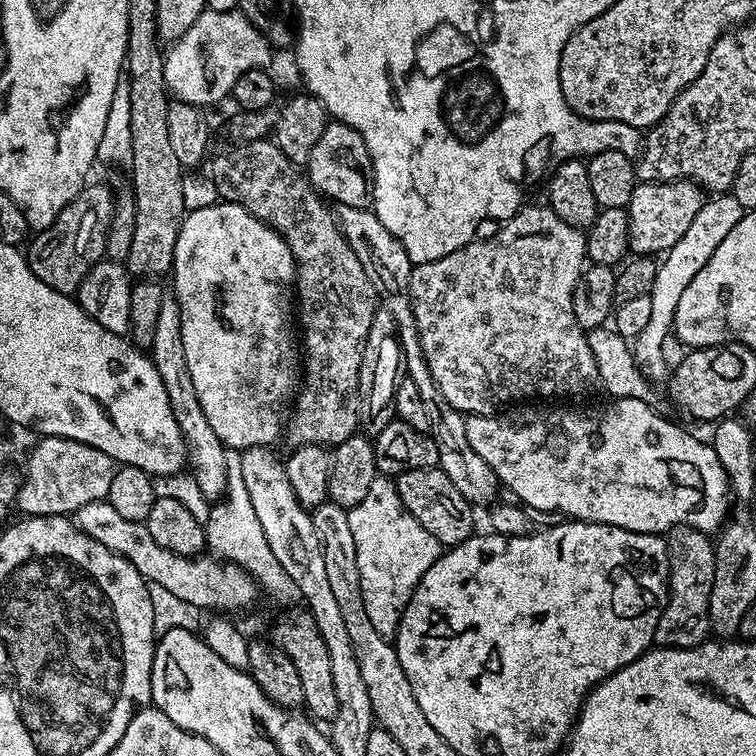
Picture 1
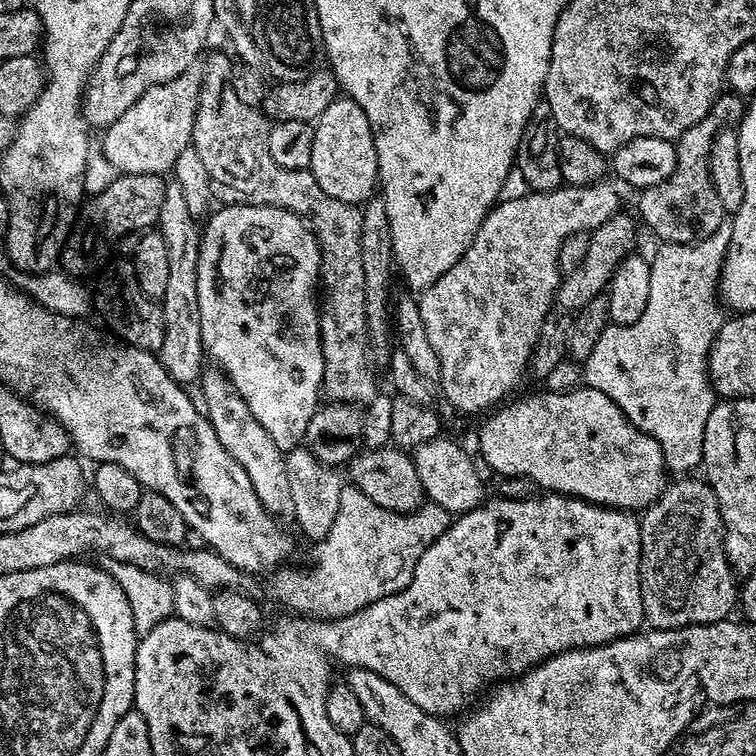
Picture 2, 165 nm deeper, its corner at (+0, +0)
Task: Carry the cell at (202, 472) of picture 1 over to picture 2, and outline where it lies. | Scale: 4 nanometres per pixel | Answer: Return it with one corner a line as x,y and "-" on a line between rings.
176,179
166,183
166,199
162,202
162,214
158,221
158,231
166,238
166,247
170,253
170,271
168,285
162,301
166,338
158,353
160,365
181,386
195,385
206,367
206,353
202,342
202,314
198,310
198,250
200,233
198,218
190,214
182,186

